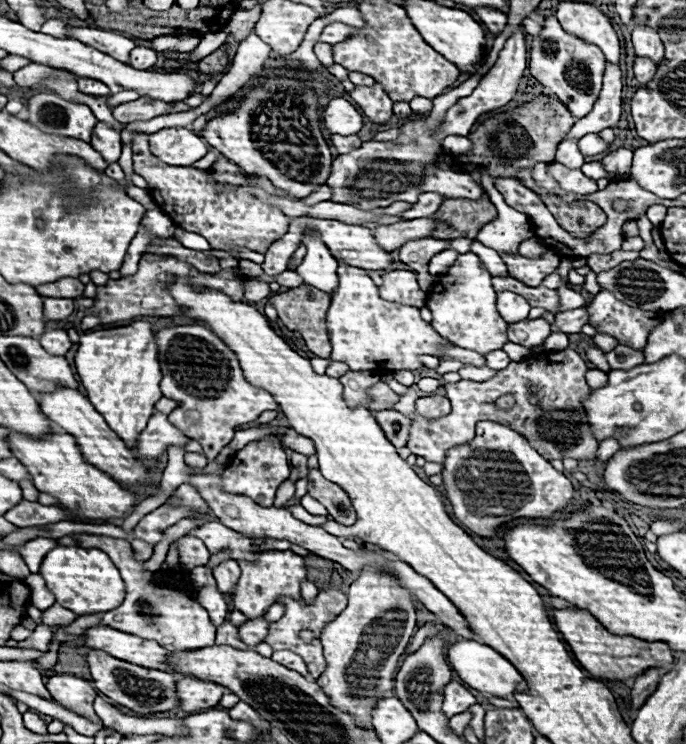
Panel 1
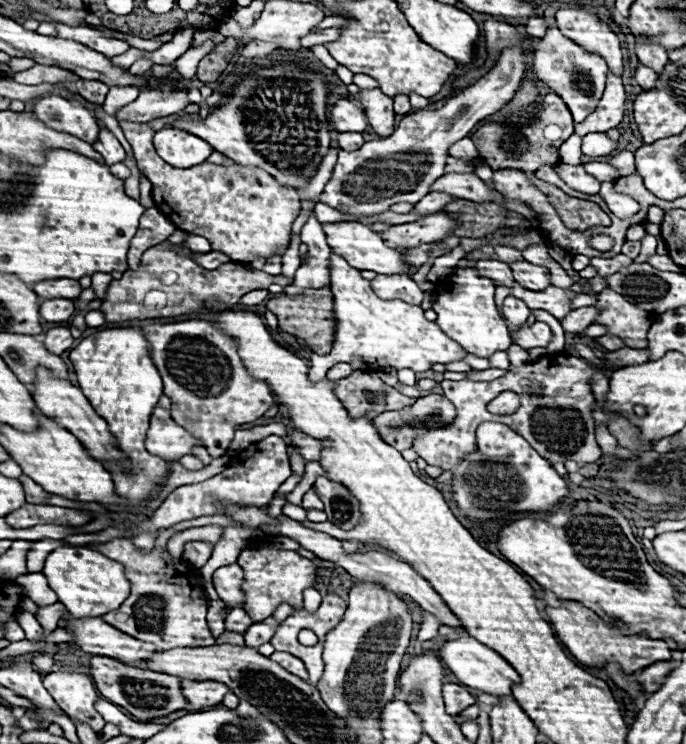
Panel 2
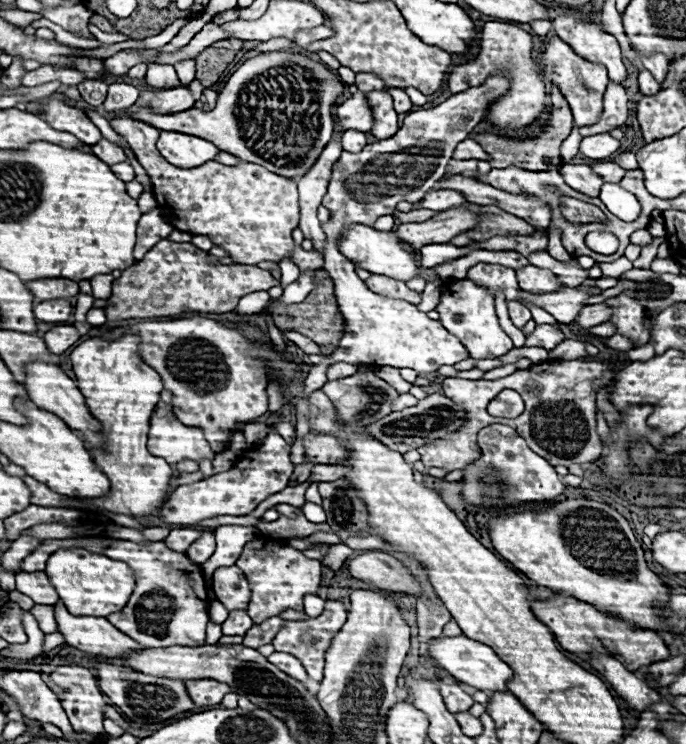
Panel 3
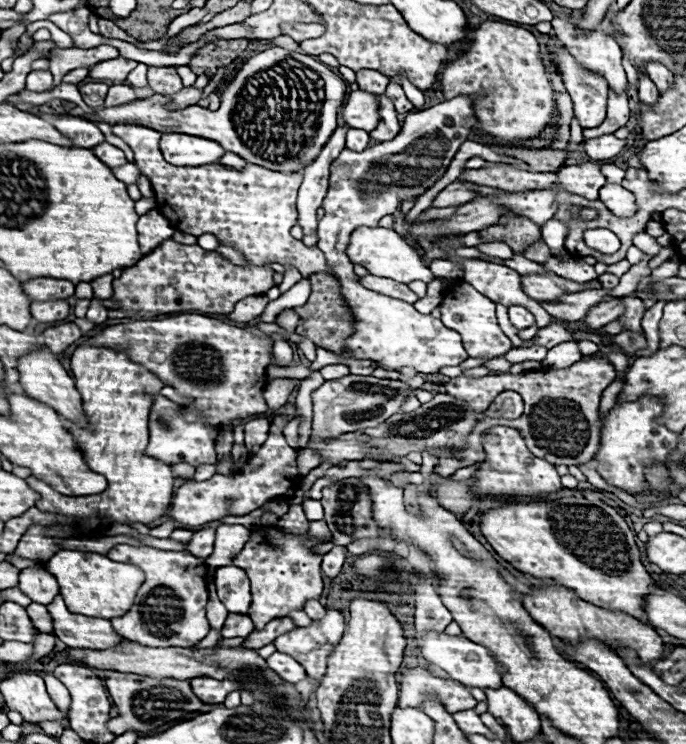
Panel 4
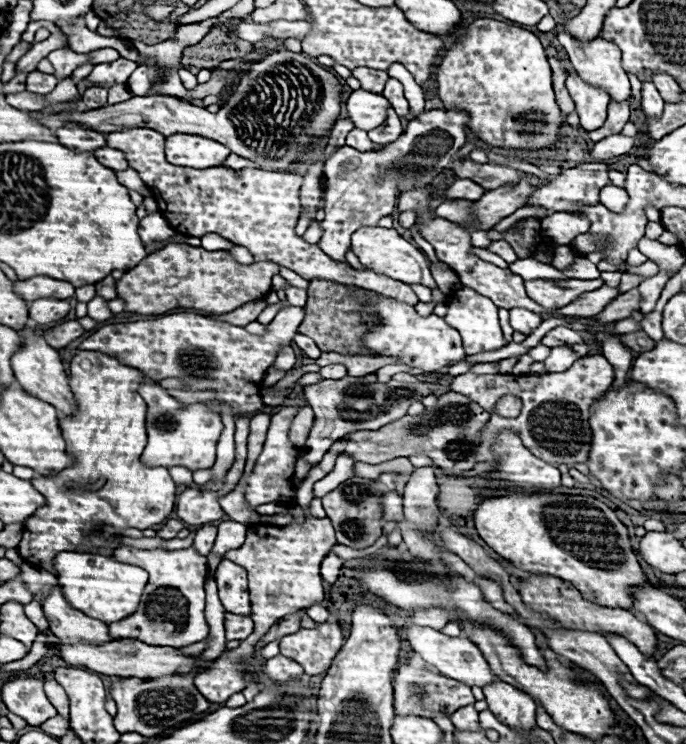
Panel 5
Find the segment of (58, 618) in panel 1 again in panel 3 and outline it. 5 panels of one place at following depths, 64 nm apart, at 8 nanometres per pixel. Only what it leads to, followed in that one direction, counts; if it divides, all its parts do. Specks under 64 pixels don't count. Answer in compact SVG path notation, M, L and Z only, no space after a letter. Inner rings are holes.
M36 604L30 614L34 614L34 618L38 620L40 624L40 630L44 634L50 634L50 632L56 632L56 616L54 616L54 606L42 606L42 604Z

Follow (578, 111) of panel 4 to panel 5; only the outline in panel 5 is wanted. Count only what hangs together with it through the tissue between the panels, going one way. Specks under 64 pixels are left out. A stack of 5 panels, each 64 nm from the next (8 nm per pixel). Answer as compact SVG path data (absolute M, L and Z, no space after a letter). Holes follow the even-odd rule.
M564 60L568 66L568 78L566 78L566 86L570 90L572 100L576 102L576 112L580 116L580 124L586 132L596 130L604 124L606 118L606 106L610 102L608 92L600 90L596 86L588 86L588 82L584 82L576 70L570 66L568 60Z

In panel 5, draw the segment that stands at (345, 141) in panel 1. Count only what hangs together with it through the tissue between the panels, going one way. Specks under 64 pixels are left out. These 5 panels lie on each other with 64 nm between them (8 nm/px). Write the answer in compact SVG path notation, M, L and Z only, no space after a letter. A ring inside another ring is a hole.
M354 128L354 130L348 132L346 144L352 146L352 148L356 148L356 150L372 150L374 148L372 140L368 138L368 134L364 130L358 130L358 128Z

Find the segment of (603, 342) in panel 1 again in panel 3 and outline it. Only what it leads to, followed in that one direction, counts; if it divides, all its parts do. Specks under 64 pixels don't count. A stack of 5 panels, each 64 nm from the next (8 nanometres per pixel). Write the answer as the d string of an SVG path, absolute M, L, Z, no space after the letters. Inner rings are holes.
M612 334L610 338L604 338L604 344L612 350L618 350L618 352L626 352L626 350L634 348L632 340L628 340L626 336L620 336L620 334Z

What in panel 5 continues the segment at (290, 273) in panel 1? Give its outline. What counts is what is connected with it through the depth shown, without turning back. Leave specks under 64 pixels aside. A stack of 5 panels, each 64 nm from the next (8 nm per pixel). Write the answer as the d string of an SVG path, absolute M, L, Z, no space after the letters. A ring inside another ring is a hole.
M170 242L162 250L148 254L148 258L140 262L140 266L126 270L124 276L116 282L116 292L118 298L126 302L126 312L136 312L136 314L164 314L174 308L184 308L184 310L194 308L204 314L228 314L250 300L262 300L272 288L274 274L278 274L278 264L274 262L254 262L250 266L242 266L224 250L208 252L200 246Z

